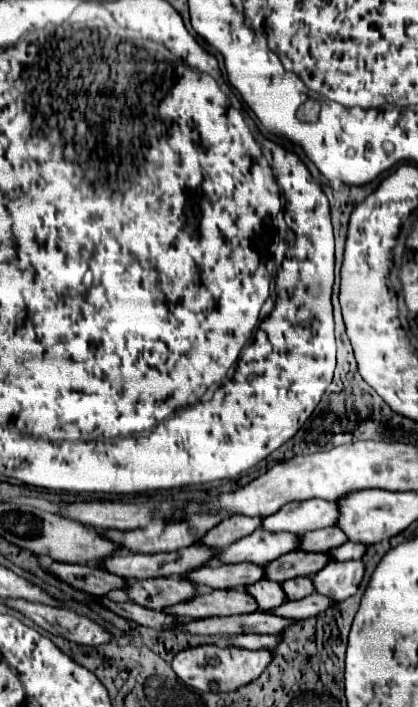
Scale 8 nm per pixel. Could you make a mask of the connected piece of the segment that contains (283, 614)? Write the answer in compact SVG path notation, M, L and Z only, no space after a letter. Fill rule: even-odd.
M309 594L301 600L295 600L295 602L285 602L273 610L267 610L267 614L271 616L279 616L279 618L289 618L289 620L295 620L295 618L309 618L313 614L319 614L321 610L325 610L329 606L329 598L325 596L319 596L319 594Z

